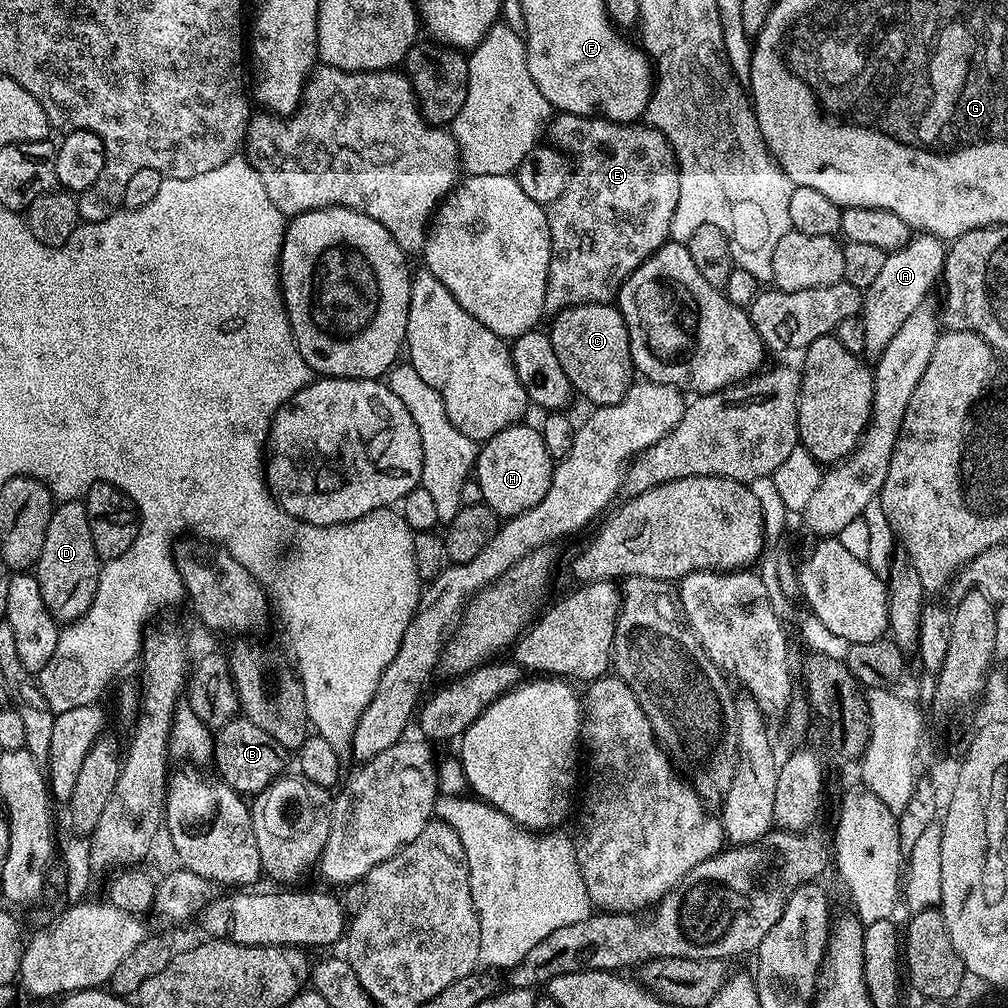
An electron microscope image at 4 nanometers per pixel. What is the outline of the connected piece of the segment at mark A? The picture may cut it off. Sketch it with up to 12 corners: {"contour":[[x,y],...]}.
{"contour":[[913,235],[862,296],[878,354],[943,277],[945,241]]}

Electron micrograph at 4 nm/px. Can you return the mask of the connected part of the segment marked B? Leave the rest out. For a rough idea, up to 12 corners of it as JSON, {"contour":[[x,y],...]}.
{"contour":[[247,718],[215,733],[215,775],[255,794],[285,775],[289,749]]}

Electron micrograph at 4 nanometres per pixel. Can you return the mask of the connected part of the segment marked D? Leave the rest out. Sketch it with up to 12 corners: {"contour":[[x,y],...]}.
{"contour":[[83,501],[52,511],[34,575],[57,623],[84,616],[101,563]]}

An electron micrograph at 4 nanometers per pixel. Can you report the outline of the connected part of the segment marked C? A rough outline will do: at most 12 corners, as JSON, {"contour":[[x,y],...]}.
{"contour":[[612,302],[555,313],[547,334],[592,406],[632,389],[630,334]]}

